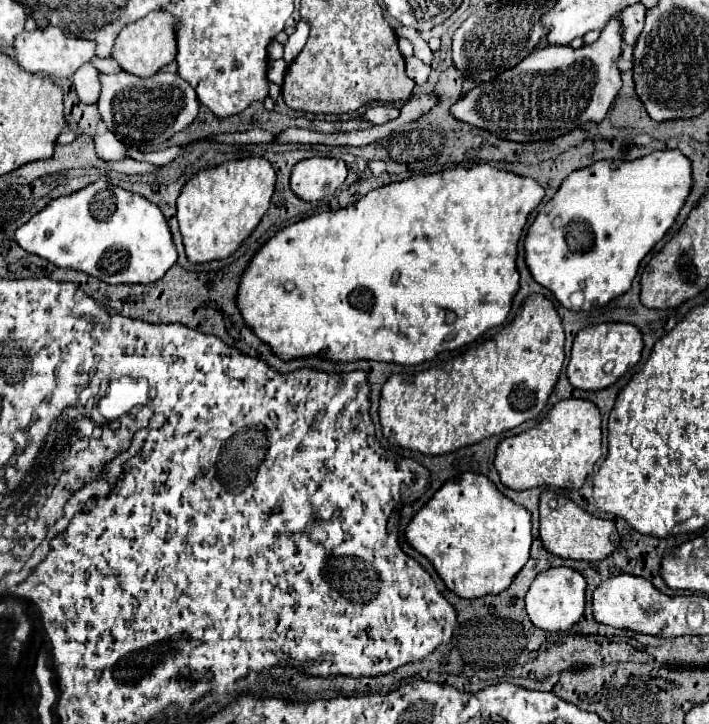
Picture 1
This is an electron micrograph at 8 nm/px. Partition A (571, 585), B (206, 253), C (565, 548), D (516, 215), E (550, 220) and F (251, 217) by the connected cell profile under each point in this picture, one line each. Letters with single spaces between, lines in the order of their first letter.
A
B F
C
D
E

